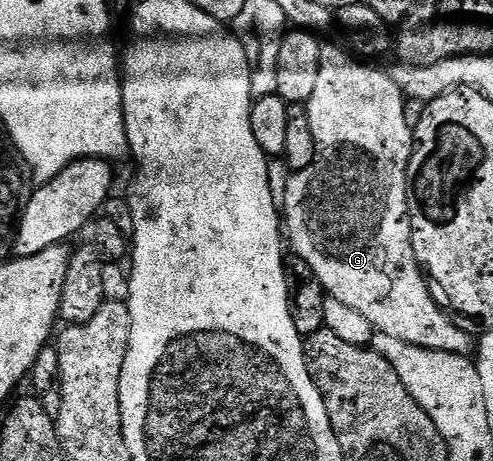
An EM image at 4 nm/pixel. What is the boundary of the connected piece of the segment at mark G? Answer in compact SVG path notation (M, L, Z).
M329 44L321 45L321 72L317 72L317 85L313 96L306 102L305 109L309 116L309 128L313 128L313 140L315 141L315 159L307 170L292 173L287 180L287 191L285 192L285 204L281 208L282 217L285 219L285 238L290 249L317 276L324 291L330 297L335 298L341 304L345 304L355 314L365 316L369 324L376 331L379 330L387 338L396 338L396 343L408 346L420 346L426 350L440 350L449 354L470 355L473 350L473 338L466 334L448 315L444 307L440 306L431 296L431 290L427 286L427 279L422 270L419 269L419 261L415 258L413 244L411 243L411 218L407 214L407 169L411 159L411 148L413 145L413 126L407 123L407 114L403 111L405 99L397 88L397 84L391 78L390 73L374 70L374 65L364 64L356 60L346 49L338 50Z

